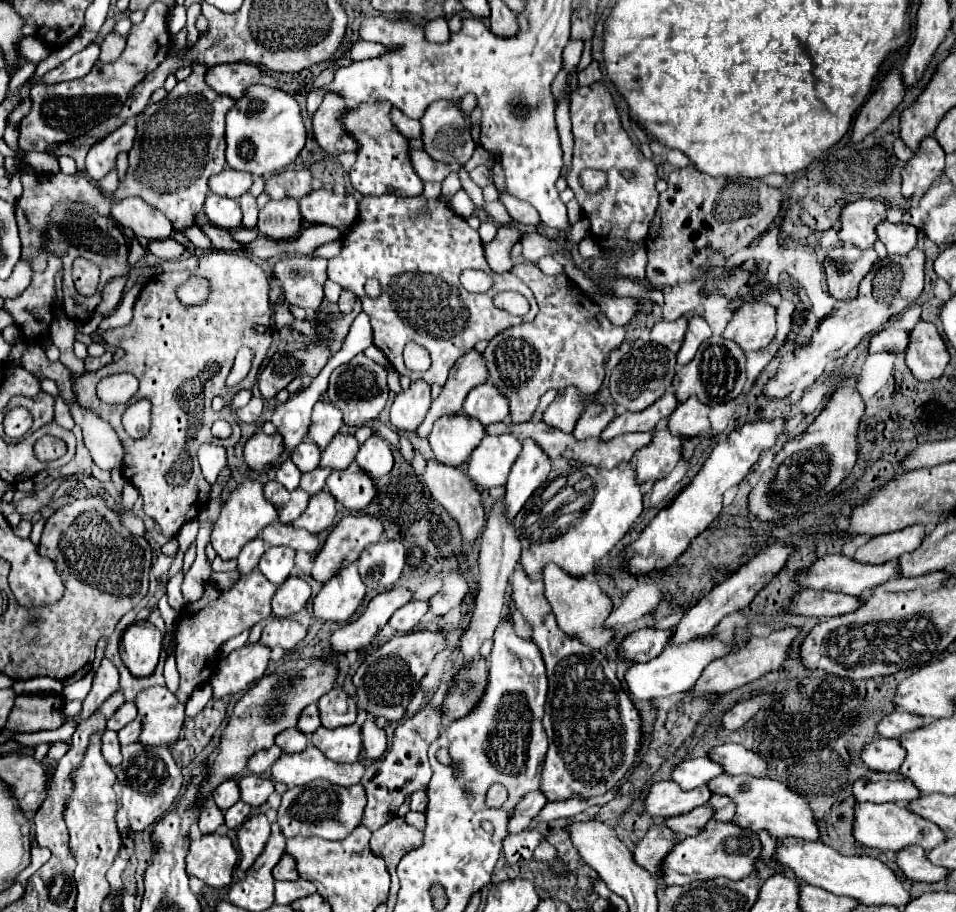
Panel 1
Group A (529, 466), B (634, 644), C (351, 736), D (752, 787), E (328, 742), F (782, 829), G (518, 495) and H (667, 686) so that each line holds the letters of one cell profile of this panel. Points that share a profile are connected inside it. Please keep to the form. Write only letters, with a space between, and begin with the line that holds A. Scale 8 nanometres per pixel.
A G
B
C E
D F
H

